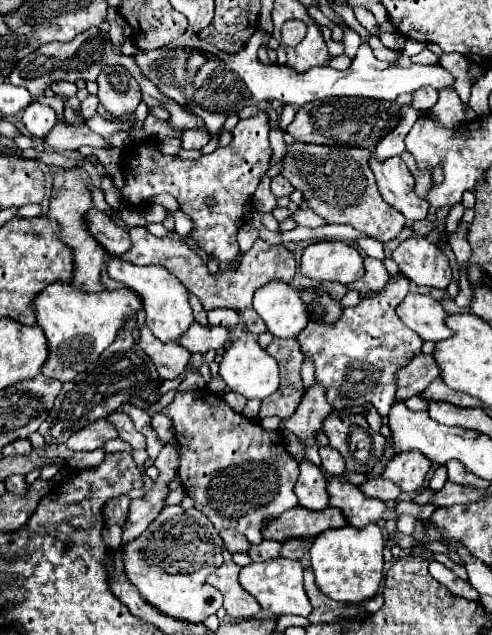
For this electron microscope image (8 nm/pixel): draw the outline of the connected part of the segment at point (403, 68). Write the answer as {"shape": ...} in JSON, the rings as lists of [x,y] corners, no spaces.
{"shape":[[[257,32],[237,54],[225,54],[221,52],[225,58],[223,62],[219,58],[215,58],[217,48],[209,46],[207,42],[203,42],[203,46],[207,48],[203,54],[207,56],[207,66],[203,70],[199,70],[199,74],[195,76],[195,90],[193,96],[189,96],[185,92],[187,86],[187,50],[185,48],[173,48],[173,46],[163,46],[159,48],[159,78],[169,78],[173,84],[177,84],[181,88],[181,92],[185,94],[187,102],[193,102],[193,110],[199,118],[203,118],[205,128],[213,134],[213,140],[201,150],[203,154],[215,152],[217,150],[217,138],[219,132],[223,128],[225,118],[231,112],[241,112],[247,106],[257,106],[265,100],[279,100],[281,104],[291,104],[301,108],[303,104],[311,102],[311,100],[323,100],[329,96],[361,96],[361,98],[375,98],[375,100],[389,100],[393,102],[399,94],[405,92],[415,92],[419,88],[431,86],[435,90],[443,90],[443,88],[451,88],[455,78],[453,74],[449,74],[445,68],[437,66],[421,66],[421,64],[413,64],[410,58],[415,53],[421,52],[427,45],[408,39],[405,43],[404,54],[399,58],[399,62],[391,64],[391,62],[381,62],[373,56],[369,44],[361,44],[357,50],[357,56],[353,60],[353,64],[347,70],[335,70],[331,66],[323,66],[323,68],[311,68],[305,74],[299,74],[287,66],[273,66],[273,64],[261,64],[257,60],[257,50],[261,46],[261,32]]]}

